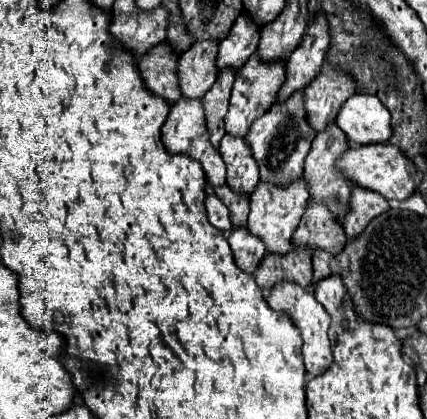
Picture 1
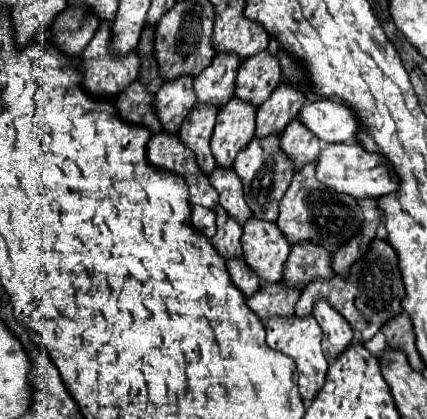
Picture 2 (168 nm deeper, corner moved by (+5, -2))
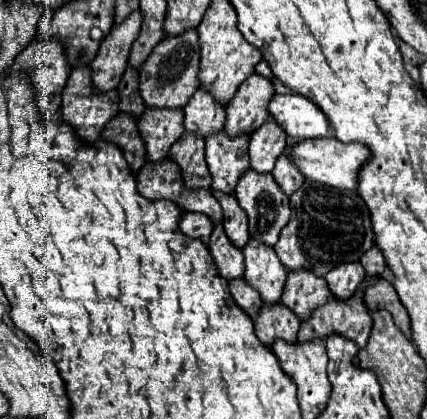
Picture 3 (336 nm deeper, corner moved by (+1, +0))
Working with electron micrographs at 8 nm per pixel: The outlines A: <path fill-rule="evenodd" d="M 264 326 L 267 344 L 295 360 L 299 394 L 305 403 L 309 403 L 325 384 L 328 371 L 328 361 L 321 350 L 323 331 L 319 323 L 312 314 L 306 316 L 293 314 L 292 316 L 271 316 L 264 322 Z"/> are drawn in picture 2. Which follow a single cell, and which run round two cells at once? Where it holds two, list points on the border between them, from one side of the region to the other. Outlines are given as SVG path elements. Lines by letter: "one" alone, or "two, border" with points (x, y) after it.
A: one

